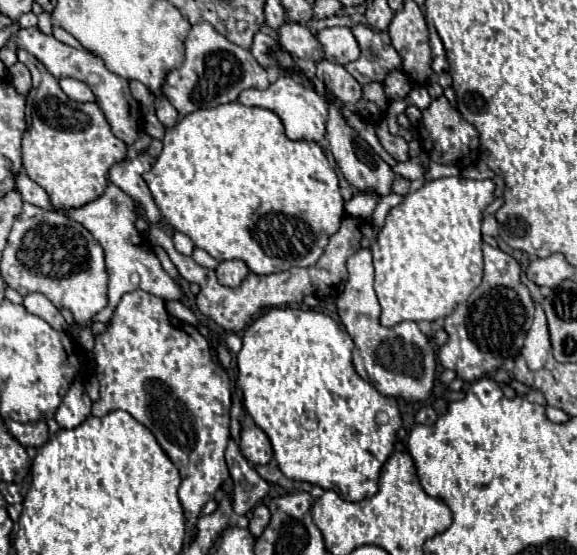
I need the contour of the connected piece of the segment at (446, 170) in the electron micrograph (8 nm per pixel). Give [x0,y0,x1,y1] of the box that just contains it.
[427,162,459,180]

